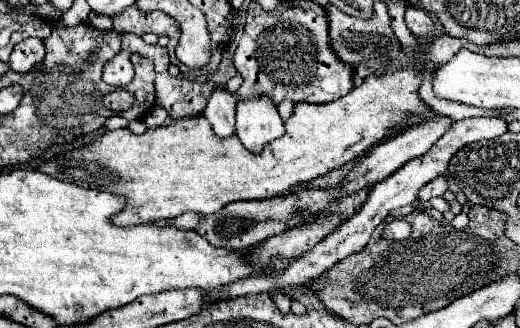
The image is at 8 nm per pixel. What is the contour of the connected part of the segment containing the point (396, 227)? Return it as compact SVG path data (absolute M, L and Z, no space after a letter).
M395 219L395 221L387 223L383 229L383 239L391 239L391 241L407 239L409 235L411 235L411 227L409 227L409 223L405 223L405 219Z

